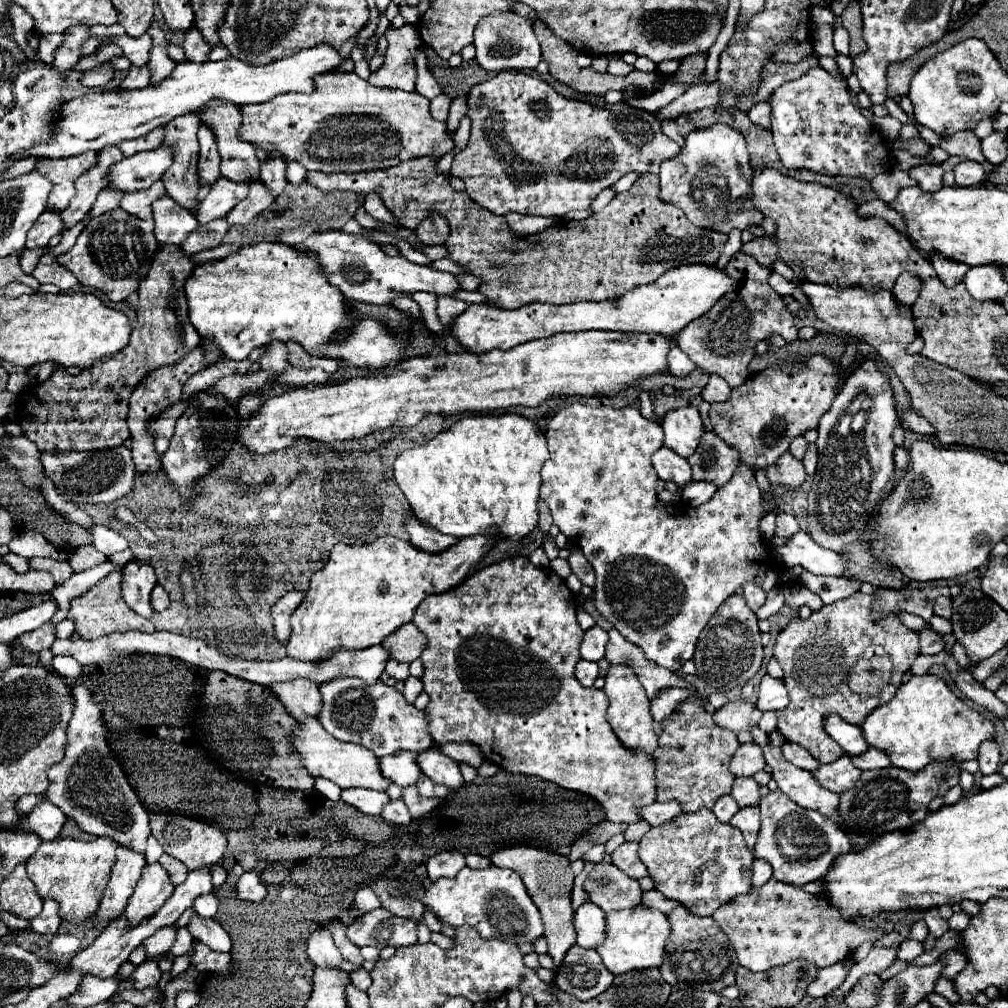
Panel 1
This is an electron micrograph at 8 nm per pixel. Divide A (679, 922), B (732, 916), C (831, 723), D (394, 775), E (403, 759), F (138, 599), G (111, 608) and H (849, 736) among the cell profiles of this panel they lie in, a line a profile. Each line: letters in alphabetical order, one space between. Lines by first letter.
A
B
C H
D E
F
G

